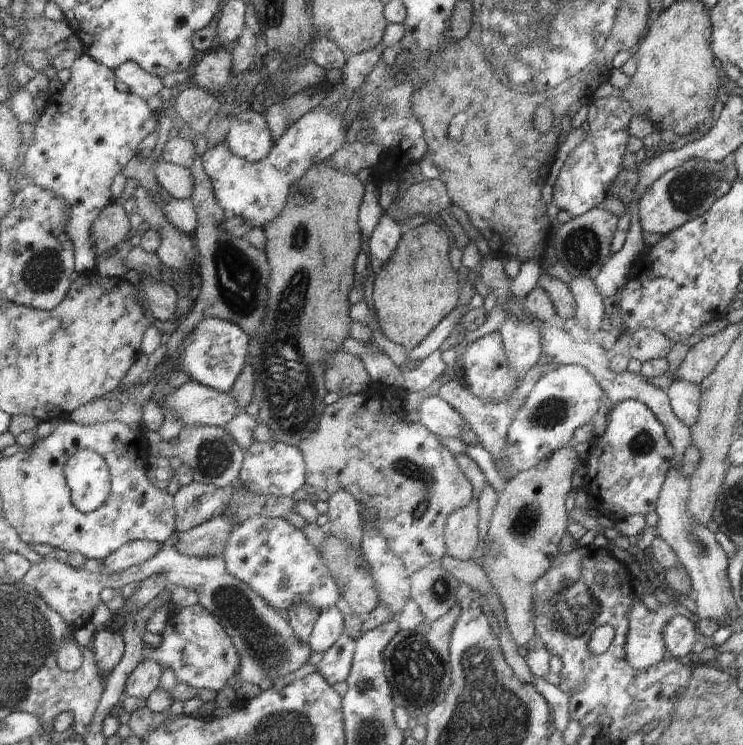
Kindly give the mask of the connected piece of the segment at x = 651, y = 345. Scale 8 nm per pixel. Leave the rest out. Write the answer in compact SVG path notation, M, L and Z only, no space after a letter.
M651 329L635 330L628 340L626 355L639 363L656 358L665 358L673 346L667 336Z

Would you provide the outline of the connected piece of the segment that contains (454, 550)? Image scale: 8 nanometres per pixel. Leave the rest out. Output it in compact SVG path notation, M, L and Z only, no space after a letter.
M477 498L471 504L456 510L449 517L445 531L449 555L459 560L469 560L475 554L479 536L479 504Z

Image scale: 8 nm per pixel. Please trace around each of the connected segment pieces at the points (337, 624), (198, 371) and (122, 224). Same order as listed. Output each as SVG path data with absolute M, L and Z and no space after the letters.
M333 606L325 612L320 612L319 620L315 623L309 637L309 646L315 652L327 652L345 632L345 618L340 610Z
M207 318L188 337L179 367L189 373L192 380L221 392L230 392L249 360L250 337L240 326L228 320Z
M113 200L101 212L100 218L93 224L94 242L99 255L103 252L110 253L109 250L127 240L131 232L129 216L117 200Z

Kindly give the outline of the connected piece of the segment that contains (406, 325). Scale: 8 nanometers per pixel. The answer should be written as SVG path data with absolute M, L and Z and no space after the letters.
M428 221L417 228L405 230L393 258L375 278L375 292L371 296L380 328L390 341L405 346L409 351L417 350L427 337L441 324L441 321L453 312L460 304L460 278L458 271L449 260L451 244L447 232L441 225Z

